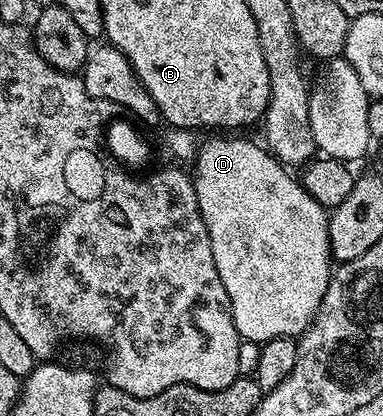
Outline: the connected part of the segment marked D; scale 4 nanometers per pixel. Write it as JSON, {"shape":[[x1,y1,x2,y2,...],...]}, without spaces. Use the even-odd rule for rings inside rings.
{"shape":[[209,140,200,145,195,157,197,172,192,173,195,194,199,202,199,210,203,222,207,226,207,234,211,238,211,254,215,254,215,270,219,270,219,278,223,278,223,287,231,298,231,310,235,318,235,330,242,340,254,340,262,345,267,340,284,336,300,337,312,324,319,306,323,302,323,294,327,294,327,286,331,275,331,249,329,246,329,217,327,209,311,196,302,181,292,176,290,169,282,164,268,147,256,144,253,140]]}

